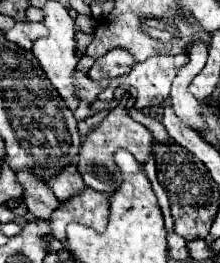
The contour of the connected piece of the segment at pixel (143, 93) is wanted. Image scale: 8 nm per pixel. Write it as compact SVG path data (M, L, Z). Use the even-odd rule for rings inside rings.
M187 54L179 56L153 56L147 62L137 64L129 74L113 78L109 88L99 94L99 100L113 100L113 94L119 86L133 86L137 90L135 108L157 106L169 98L171 82L177 76L177 70L189 62Z

